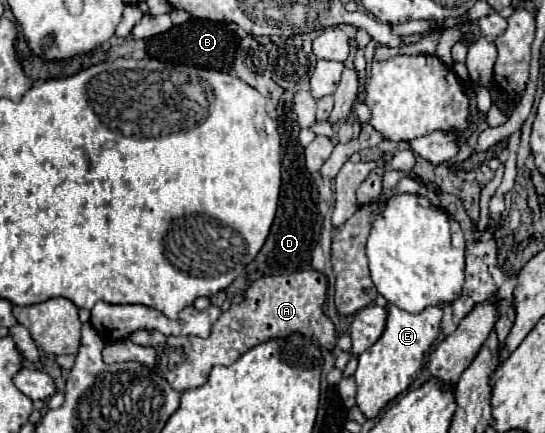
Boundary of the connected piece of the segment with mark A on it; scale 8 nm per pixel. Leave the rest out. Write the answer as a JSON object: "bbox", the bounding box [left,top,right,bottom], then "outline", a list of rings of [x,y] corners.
{"bbox":[103,270,335,390],"outline":[[[303,270],[281,276],[263,276],[247,292],[245,302],[231,304],[229,310],[221,314],[213,332],[207,340],[195,336],[169,336],[161,346],[137,346],[129,338],[117,340],[103,348],[103,358],[107,364],[113,362],[137,362],[151,368],[155,374],[161,374],[173,390],[189,390],[203,386],[213,366],[233,364],[249,348],[265,342],[269,338],[285,338],[291,332],[313,338],[321,348],[335,348],[335,326],[323,312],[327,280],[317,270]]]}

